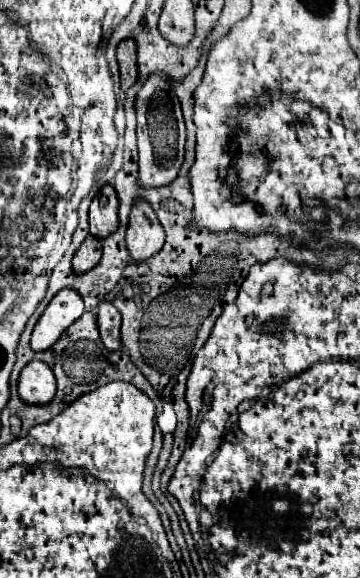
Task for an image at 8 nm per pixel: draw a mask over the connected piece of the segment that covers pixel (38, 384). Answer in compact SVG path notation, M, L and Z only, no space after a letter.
M30 361L18 377L18 395L28 405L46 405L56 395L56 379L42 361Z

